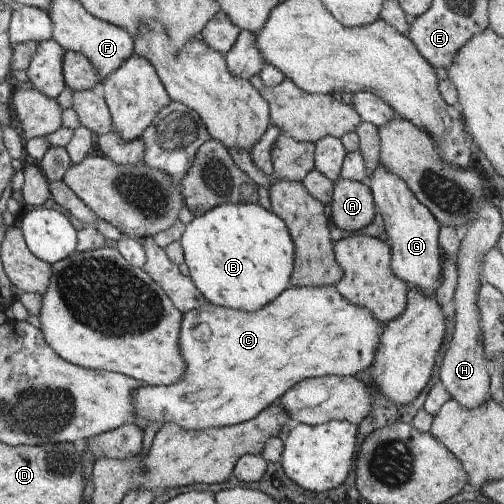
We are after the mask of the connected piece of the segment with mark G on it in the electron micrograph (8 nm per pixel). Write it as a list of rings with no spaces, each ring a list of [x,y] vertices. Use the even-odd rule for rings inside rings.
[[[380,164],[369,180],[369,188],[372,190],[377,211],[382,214],[385,221],[386,232],[388,233],[387,243],[391,249],[391,270],[400,280],[406,283],[409,288],[417,289],[424,295],[434,296],[443,280],[443,266],[440,263],[440,242],[439,232],[442,227],[436,218],[423,206],[416,196],[408,189],[406,182],[399,177],[388,173]]]

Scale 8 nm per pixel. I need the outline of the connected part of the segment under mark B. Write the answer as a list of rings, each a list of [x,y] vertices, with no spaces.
[[[225,203],[200,217],[195,217],[186,227],[180,240],[183,256],[192,283],[212,305],[256,311],[273,302],[289,287],[295,268],[296,251],[287,224],[274,212],[264,210],[258,203]]]

